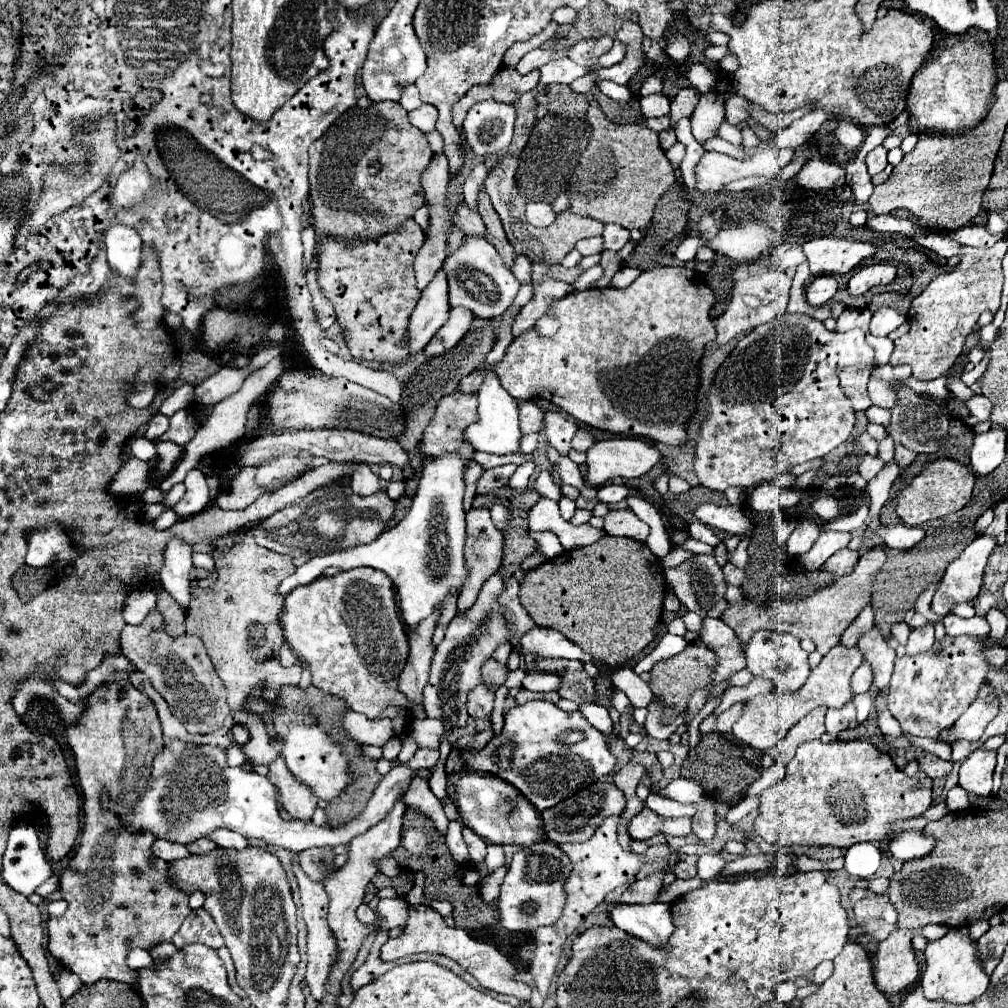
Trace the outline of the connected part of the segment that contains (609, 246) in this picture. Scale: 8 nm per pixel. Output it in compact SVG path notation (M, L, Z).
M607 224L603 232L603 250L619 251L629 242L629 230L619 224Z

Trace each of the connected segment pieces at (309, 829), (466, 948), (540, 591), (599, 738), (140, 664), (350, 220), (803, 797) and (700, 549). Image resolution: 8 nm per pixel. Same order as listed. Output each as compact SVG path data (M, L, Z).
M175 740L153 758L151 776L147 788L137 804L125 806L111 800L109 794L101 794L101 810L117 814L121 826L129 832L149 832L157 838L191 844L203 836L209 836L217 828L227 828L243 834L245 838L263 838L269 846L281 846L291 852L301 852L313 846L339 846L349 844L351 838L375 826L393 808L399 794L407 792L413 770L399 764L395 766L375 788L365 810L359 818L353 818L345 826L315 826L311 820L281 820L279 806L275 802L275 786L261 774L241 768L227 766L227 756L219 746L197 746Z
M409 906L409 918L403 926L403 932L397 938L389 938L383 948L381 948L381 958L383 960L397 960L401 956L407 954L415 954L415 952L431 952L431 954L443 954L453 958L455 962L459 962L469 974L473 974L479 984L491 992L499 992L499 994L509 994L509 996L517 996L523 1000L529 1000L531 994L531 986L517 982L513 978L515 966L491 944L479 942L475 938L471 938L465 930L459 928L449 928L443 920L443 916L427 906Z
M609 534L591 546L563 552L557 558L527 570L519 582L521 606L529 612L537 626L565 634L565 638L581 646L587 654L607 662L609 668L619 668L623 660L631 660L655 640L655 628L663 612L663 596L665 578L661 560L643 542Z
M527 702L525 706L511 708L505 716L505 726L499 736L493 736L481 752L461 748L461 752L457 756L469 770L489 772L489 774L495 774L497 778L513 784L539 812L573 796L575 792L583 790L585 786L611 774L611 770L615 768L615 756L609 752L605 736L597 728L593 728L579 710L563 712L551 702Z
M155 608L145 616L141 624L125 626L121 630L123 656L133 664L135 670L143 672L149 678L153 688L169 704L173 716L189 732L209 734L219 730L225 716L229 714L229 706L225 700L225 686L223 682L219 682L201 638L191 634L181 634L179 638L173 638L167 630L163 630L163 626L165 622Z
M371 102L367 108L353 106L329 126L329 130L309 146L309 184L313 202L313 220L317 242L327 236L341 236L345 240L373 240L381 234L393 232L401 222L413 218L415 210L423 206L421 172L427 168L433 152L421 130L411 126L407 110L399 102Z
M811 740L803 744L787 764L787 774L775 786L761 794L755 830L767 842L777 846L837 846L849 848L857 842L879 842L893 832L895 820L907 820L923 814L933 802L933 780L922 771L909 778L899 770L887 752L877 750L865 740L829 742Z
M689 538L685 544L681 544L681 547L685 550L691 550L691 552L696 554L713 554L713 546L703 544L699 540L693 540L693 538Z

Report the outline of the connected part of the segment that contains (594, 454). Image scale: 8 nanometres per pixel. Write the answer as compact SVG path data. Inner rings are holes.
M611 438L601 440L587 450L587 480L589 486L601 488L613 478L639 478L645 476L657 462L661 454L655 444L649 444L641 438Z

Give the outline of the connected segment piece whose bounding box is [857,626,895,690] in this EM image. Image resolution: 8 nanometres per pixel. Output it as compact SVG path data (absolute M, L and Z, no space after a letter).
M877 626L863 632L857 646L863 654L863 660L869 662L873 668L873 686L877 686L879 690L887 688L891 674L893 674L895 650L885 642L885 638Z

